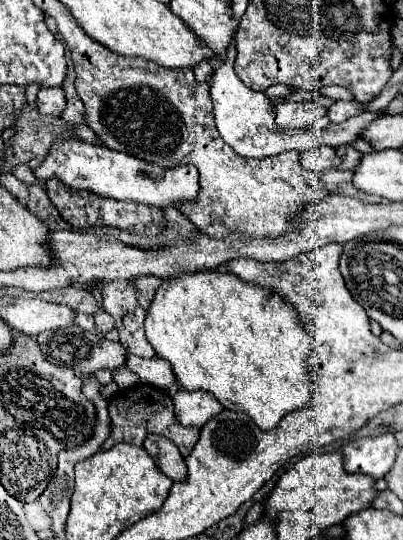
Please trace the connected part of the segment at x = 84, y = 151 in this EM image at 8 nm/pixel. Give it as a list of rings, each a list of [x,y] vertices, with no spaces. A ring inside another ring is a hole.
[[[59,140],[53,152],[35,170],[35,176],[39,180],[57,176],[71,188],[81,188],[105,198],[137,202],[155,208],[179,208],[183,202],[195,202],[199,196],[199,174],[193,166],[161,168],[135,156],[103,146],[91,146],[81,140]]]

